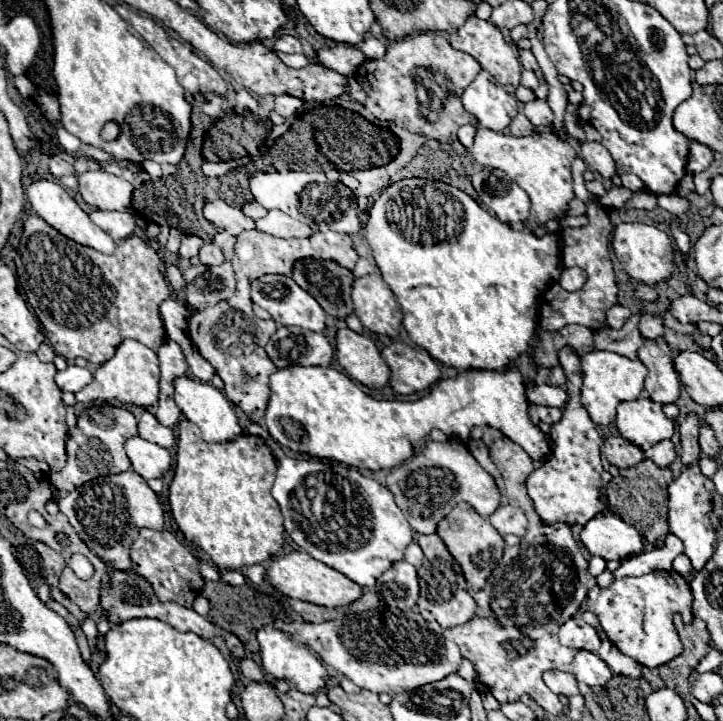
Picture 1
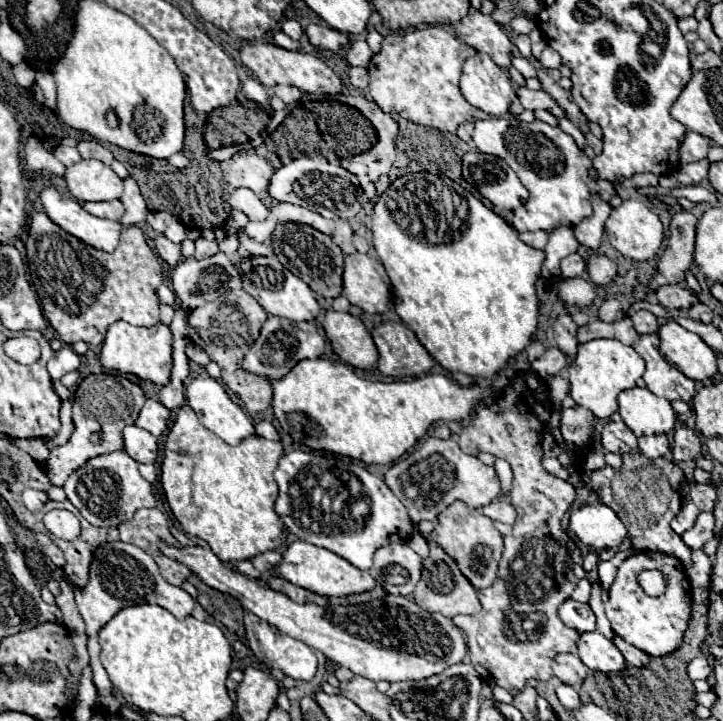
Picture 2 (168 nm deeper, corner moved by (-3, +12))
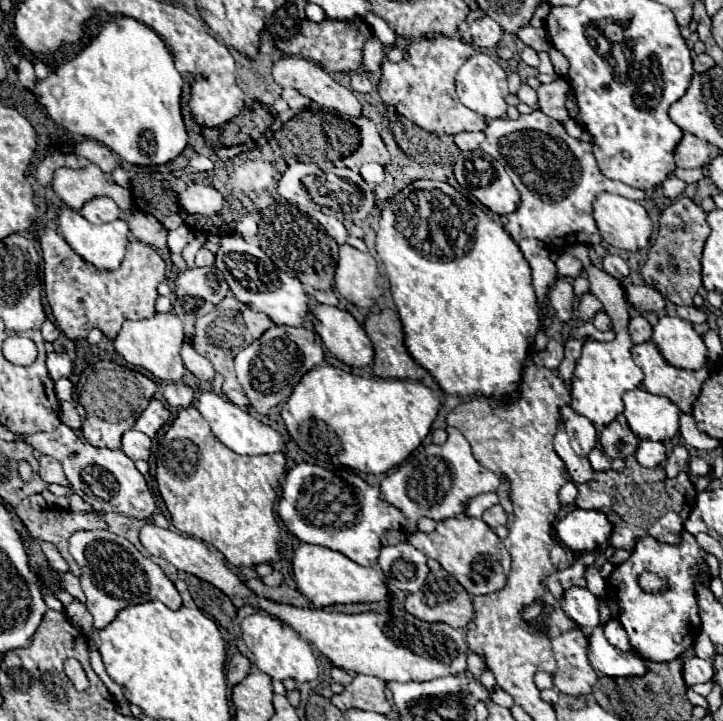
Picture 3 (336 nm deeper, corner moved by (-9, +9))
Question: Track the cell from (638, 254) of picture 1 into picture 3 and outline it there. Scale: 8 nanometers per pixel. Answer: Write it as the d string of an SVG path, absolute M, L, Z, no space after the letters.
M599 193L593 201L593 219L609 245L623 251L649 247L653 225L637 201L613 193Z

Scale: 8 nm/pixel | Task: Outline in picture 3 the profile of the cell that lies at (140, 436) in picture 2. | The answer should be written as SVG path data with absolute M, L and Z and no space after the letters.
M129 429L121 437L121 451L133 461L137 461L137 459L147 461L151 455L151 439L141 431Z

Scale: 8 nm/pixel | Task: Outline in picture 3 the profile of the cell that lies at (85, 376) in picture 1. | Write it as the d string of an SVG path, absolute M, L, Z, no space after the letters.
M47 353L47 371L53 381L61 377L69 377L71 373L71 359L67 353Z

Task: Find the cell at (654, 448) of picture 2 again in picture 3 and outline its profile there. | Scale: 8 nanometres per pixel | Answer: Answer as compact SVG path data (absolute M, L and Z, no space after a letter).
M641 441L635 453L635 459L641 467L657 467L665 463L665 445L657 441Z

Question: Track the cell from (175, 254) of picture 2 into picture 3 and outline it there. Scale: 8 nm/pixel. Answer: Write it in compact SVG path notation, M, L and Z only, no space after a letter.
M137 209L131 211L131 217L129 217L129 231L135 239L147 243L147 245L153 245L157 249L161 249L165 255L169 255L169 247L167 247L167 231L165 227L153 217L153 215L145 215Z

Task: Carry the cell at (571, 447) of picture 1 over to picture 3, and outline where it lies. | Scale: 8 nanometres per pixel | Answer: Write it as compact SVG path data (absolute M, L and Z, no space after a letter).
M557 277L555 283L551 285L549 289L549 305L555 309L557 317L567 323L573 319L573 301L575 301L575 295L573 295L573 287L567 279L563 277Z

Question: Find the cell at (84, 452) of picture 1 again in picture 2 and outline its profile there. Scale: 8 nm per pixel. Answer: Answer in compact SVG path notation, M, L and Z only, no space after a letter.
M99 374L99 376L87 376L81 380L77 392L75 392L75 414L73 414L73 424L75 430L71 438L67 440L65 446L57 446L51 450L51 456L47 460L47 476L55 486L63 486L65 480L81 468L87 460L111 452L121 452L125 450L123 446L123 428L127 424L133 424L139 416L141 406L145 404L145 394L143 390L129 382L123 376L113 376L113 374Z

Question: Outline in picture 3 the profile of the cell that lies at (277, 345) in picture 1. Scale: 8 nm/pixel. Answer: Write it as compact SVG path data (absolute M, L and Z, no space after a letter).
M271 325L257 341L249 347L241 349L235 355L235 373L237 381L241 383L249 405L267 415L273 407L283 405L293 387L301 381L301 377L311 371L315 365L323 363L323 347L315 333L307 331L305 327L285 327L285 325Z

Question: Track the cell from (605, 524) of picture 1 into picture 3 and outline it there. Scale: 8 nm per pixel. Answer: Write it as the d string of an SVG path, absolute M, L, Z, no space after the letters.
M573 509L555 523L557 539L577 553L597 549L597 545L609 539L609 531L609 519L593 509Z

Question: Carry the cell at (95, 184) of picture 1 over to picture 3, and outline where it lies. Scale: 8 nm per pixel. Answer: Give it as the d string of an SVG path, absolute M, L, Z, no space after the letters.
M89 165L85 169L69 169L69 167L59 167L53 173L51 181L53 193L71 209L81 209L93 195L109 195L113 201L119 205L119 209L129 211L133 207L131 191L115 185L109 181L109 177L97 167Z

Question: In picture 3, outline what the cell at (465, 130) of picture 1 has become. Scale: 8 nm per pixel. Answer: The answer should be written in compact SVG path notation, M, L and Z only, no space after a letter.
M459 133L455 137L455 145L461 151L469 151L469 149L477 149L483 141L483 133Z

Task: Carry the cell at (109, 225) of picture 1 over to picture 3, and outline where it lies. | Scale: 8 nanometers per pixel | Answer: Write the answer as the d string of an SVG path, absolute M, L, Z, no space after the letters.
M93 197L83 205L79 213L91 223L105 223L105 221L119 219L119 207L109 197Z

